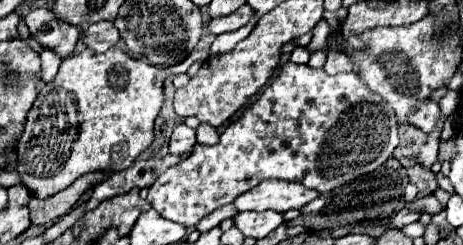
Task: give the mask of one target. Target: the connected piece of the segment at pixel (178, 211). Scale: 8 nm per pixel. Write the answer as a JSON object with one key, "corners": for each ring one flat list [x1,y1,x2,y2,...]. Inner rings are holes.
{"corners":[[287,62,283,70,271,80,271,84,267,84,267,88,259,94,257,102,245,108,241,118,225,128,219,144,197,144,195,152,187,160,169,168,157,178,157,182,149,188,147,202,163,218,189,228,195,226,203,216,225,204,231,204,239,194,249,192,267,178,299,182,317,190,319,194,325,194,355,180,357,176,377,170,383,162,387,162,399,144,397,126,399,124,393,108,389,108,381,96,371,92,357,76,357,72,329,76,323,68,315,70,311,66]]}

